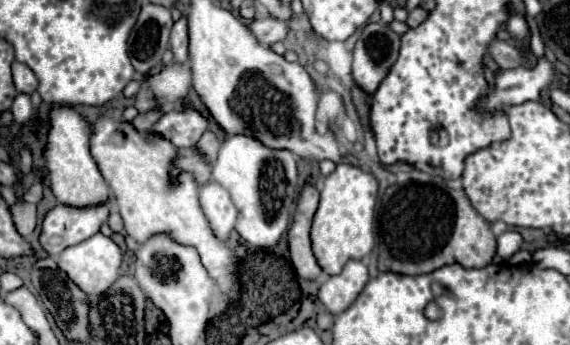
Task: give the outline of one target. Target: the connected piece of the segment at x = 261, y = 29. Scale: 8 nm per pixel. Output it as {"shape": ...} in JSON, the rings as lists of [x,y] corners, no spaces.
{"shape":[[[253,19],[249,23],[249,31],[261,41],[261,45],[271,45],[275,41],[283,41],[287,37],[287,23],[279,19]]]}

